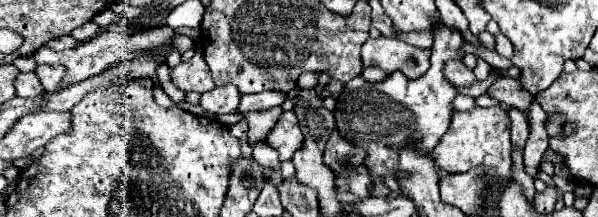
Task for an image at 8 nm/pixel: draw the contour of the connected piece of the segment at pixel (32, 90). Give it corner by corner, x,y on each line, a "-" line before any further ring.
20,73
16,77
16,95
18,97
36,97
44,91
44,87
40,87
36,73

